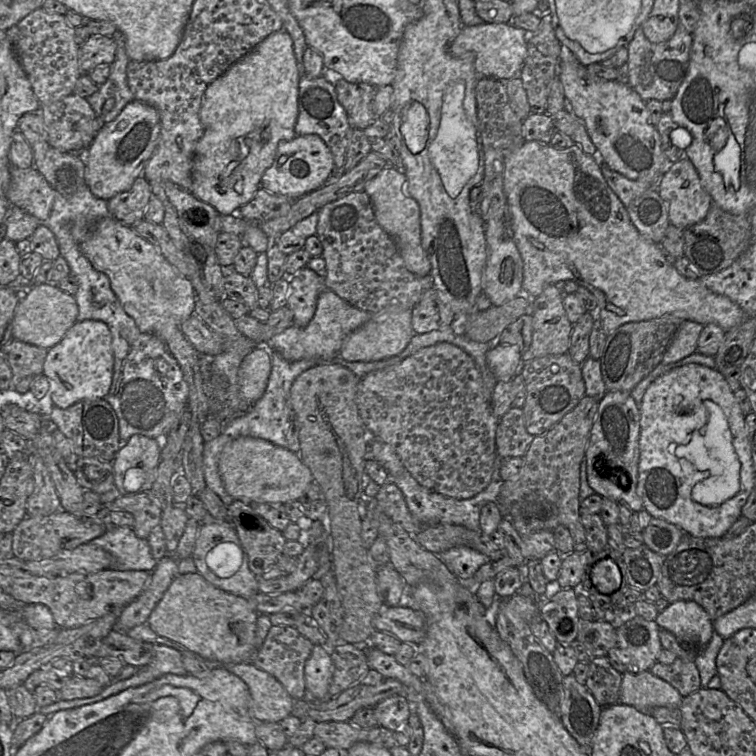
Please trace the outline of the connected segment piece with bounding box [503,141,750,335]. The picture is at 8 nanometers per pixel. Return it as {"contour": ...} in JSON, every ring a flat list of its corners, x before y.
{"contour":[[525,141,523,145,509,156,505,157,504,170,504,193,507,201,507,225,516,247,523,261,523,280,522,293,528,298,535,299,549,284,558,284,566,280,572,280,579,286,587,288,597,299,598,310,596,316,600,319,606,335,611,334,619,326,629,322,639,322,660,318,666,315,674,315,684,320,691,320,702,324,703,326,714,323,723,330,728,331,742,324,747,317,744,311,728,297,716,294,706,288,699,279,691,280,682,276,674,265,671,265,666,259,666,252,660,244,643,237,629,218,626,207,618,196,608,186,602,171,601,161,597,156,586,154,578,144,570,147,556,148,552,145,540,141]]}

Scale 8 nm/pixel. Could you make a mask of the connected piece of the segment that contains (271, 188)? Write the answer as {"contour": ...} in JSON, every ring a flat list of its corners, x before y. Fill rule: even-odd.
{"contour":[[317,135,296,136,292,141,280,141,272,165,262,175,260,188,271,194,299,199,321,188,335,170,333,155],[281,156,289,156,286,163,279,165]]}

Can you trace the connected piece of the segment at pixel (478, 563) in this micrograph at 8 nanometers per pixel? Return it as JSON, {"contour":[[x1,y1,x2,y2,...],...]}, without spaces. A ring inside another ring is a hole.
{"contour":[[456,546,439,553,439,558,459,579,471,578,490,558,465,546]]}

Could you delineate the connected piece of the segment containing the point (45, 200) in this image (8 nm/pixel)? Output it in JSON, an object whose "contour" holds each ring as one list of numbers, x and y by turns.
{"contour":[[10,164,6,197,11,206,18,206,40,222,45,222,51,213,56,193,33,166,20,169]]}

